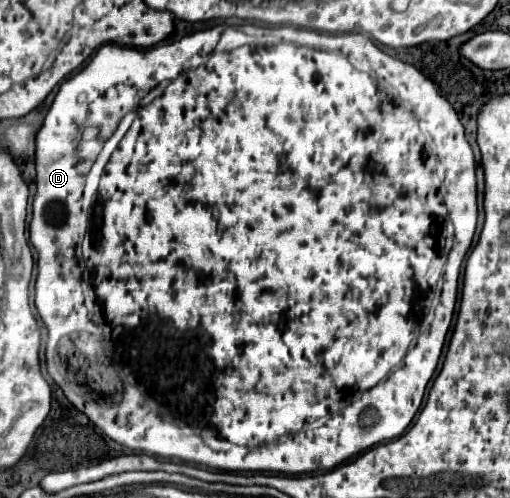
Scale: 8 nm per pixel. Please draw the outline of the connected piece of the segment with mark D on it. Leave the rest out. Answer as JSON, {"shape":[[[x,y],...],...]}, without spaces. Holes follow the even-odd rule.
{"shape":[[[242,19],[241,25],[225,24],[217,45],[216,41],[218,41],[218,27],[196,31],[192,35],[182,37],[180,41],[162,43],[162,45],[154,45],[148,49],[122,47],[122,45],[112,45],[112,43],[102,45],[82,71],[78,71],[74,77],[70,77],[68,81],[60,85],[60,91],[56,93],[56,99],[52,107],[48,109],[44,125],[36,135],[36,171],[38,171],[36,187],[38,189],[34,195],[34,217],[30,221],[30,243],[40,255],[40,279],[36,277],[34,303],[36,303],[36,311],[44,327],[48,329],[48,345],[46,345],[48,373],[62,387],[64,395],[70,399],[70,403],[78,411],[86,413],[88,419],[96,427],[100,427],[110,439],[114,439],[116,443],[128,449],[134,449],[146,455],[156,455],[162,459],[180,459],[180,461],[210,467],[210,447],[204,441],[226,439],[228,443],[250,447],[252,453],[244,457],[242,463],[234,463],[234,461],[226,463],[226,465],[242,465],[242,467],[222,467],[220,471],[258,471],[260,469],[260,471],[270,471],[270,473],[284,473],[284,475],[330,471],[338,467],[340,463],[360,455],[362,451],[368,451],[370,447],[382,441],[400,437],[422,405],[426,385],[438,367],[442,347],[446,341],[446,333],[452,321],[456,293],[458,293],[460,267],[470,249],[472,235],[476,230],[478,210],[474,153],[466,141],[464,127],[458,119],[458,113],[438,93],[434,83],[428,81],[424,73],[414,65],[396,60],[393,56],[384,53],[380,48],[388,45],[374,41],[366,33],[358,33],[358,31],[324,33],[320,29],[294,27],[294,25],[270,25],[262,21]],[[92,125],[98,127],[98,135],[90,141],[84,141],[82,135],[86,127],[92,127]],[[97,196],[98,225],[94,225],[90,233],[86,233],[86,241],[90,241],[90,245],[102,245],[102,249],[90,249],[90,253],[82,257],[88,269],[88,277],[84,285],[84,273],[76,269],[78,261],[74,253],[78,239],[80,239],[80,225],[78,225],[78,217],[82,213],[80,201],[84,200],[84,203],[90,207],[92,203],[95,203]],[[439,291],[442,291],[442,297],[440,297],[440,305],[436,307],[436,319],[430,325],[428,333],[418,335],[420,323],[426,317],[434,295]],[[96,329],[104,331],[106,335],[104,339],[114,341],[114,361],[122,363],[120,377],[124,383],[124,391],[122,391],[122,401],[114,405],[112,403],[102,405],[98,401],[88,401],[84,395],[80,395],[80,391],[72,387],[66,373],[62,373],[62,359],[58,355],[60,339],[70,333],[80,333],[80,331],[90,333]]]}

